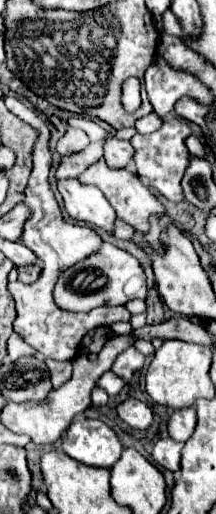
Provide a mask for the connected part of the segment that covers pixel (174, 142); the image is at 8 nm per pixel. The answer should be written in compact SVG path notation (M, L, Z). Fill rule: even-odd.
M168 117L158 131L154 131L150 135L136 133L130 140L135 150L133 160L137 175L142 177L142 181L146 181L148 187L152 187L158 193L162 193L168 201L176 201L178 203L178 201L184 199L182 187L180 187L180 179L184 175L184 169L186 169L186 163L188 163L188 155L190 155L186 145L184 145L184 139L190 133L192 131L190 131L186 121L182 121L178 117ZM138 139L140 139L140 143L138 143Z

